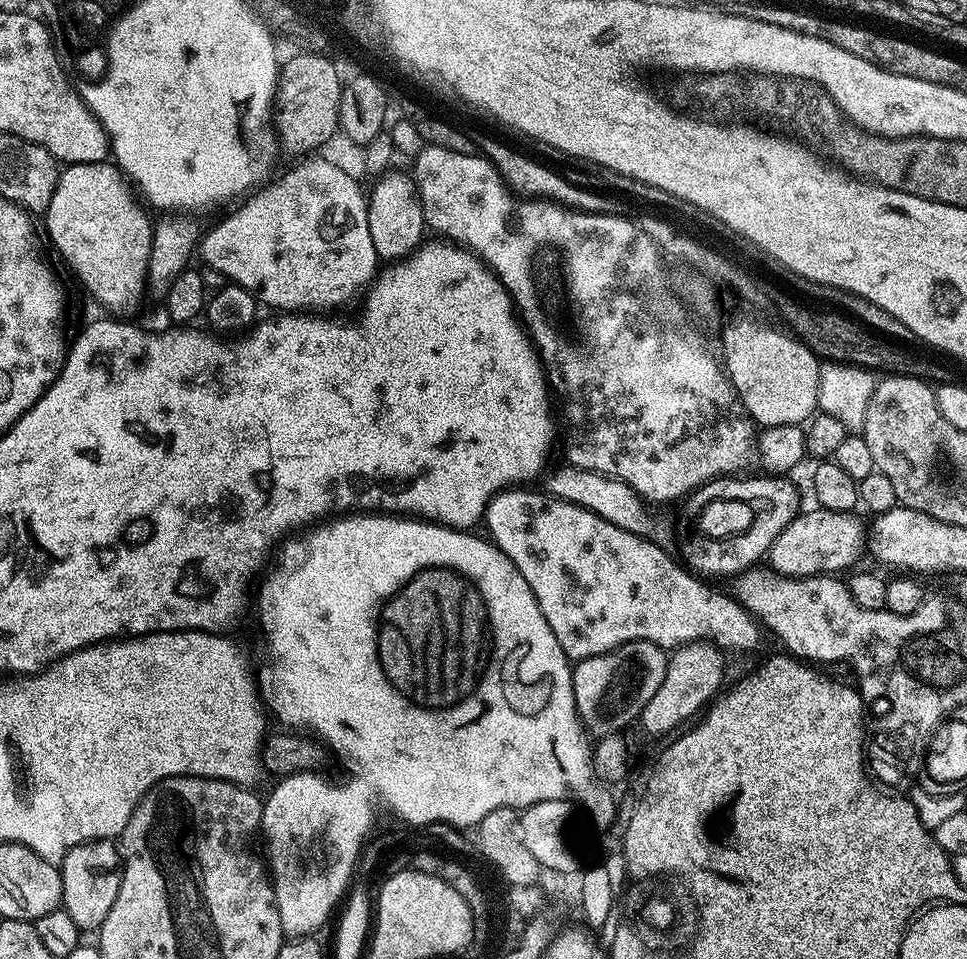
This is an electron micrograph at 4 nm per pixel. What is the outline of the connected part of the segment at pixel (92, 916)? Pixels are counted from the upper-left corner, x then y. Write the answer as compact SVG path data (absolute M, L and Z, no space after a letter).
M91 840L71 848L58 868L58 883L62 906L74 918L81 930L99 930L110 906L118 898L122 861L117 845L112 840Z

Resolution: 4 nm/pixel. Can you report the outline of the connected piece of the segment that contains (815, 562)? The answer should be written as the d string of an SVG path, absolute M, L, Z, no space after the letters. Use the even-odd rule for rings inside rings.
M819 506L813 509L813 512L801 511L792 519L790 526L778 534L766 557L767 563L772 563L773 573L795 578L840 574L840 571L851 569L857 563L855 560L859 558L860 551L865 551L864 528L855 520L857 517L853 513L835 512Z

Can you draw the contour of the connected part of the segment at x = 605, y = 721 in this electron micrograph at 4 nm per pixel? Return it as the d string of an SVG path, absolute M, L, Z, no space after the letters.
M635 640L606 654L575 661L572 669L572 689L576 712L585 733L596 738L615 736L623 733L627 724L635 725L646 702L650 702L654 694L658 694L658 686L662 686L666 678L668 658L669 653L654 642Z

